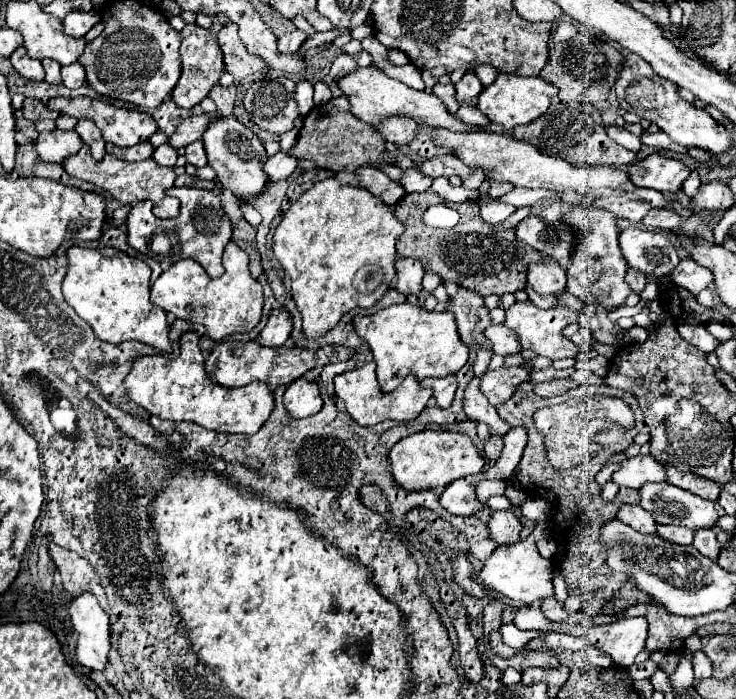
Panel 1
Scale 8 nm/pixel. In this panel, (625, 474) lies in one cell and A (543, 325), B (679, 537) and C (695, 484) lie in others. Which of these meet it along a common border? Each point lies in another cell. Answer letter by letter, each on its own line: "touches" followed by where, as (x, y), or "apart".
A: apart
B: apart
C: touches (665, 471)

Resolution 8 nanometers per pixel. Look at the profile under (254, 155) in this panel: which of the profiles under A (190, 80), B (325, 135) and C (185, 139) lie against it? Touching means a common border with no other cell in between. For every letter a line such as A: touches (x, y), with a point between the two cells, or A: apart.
A: apart
B: apart
C: touches (207, 125)

